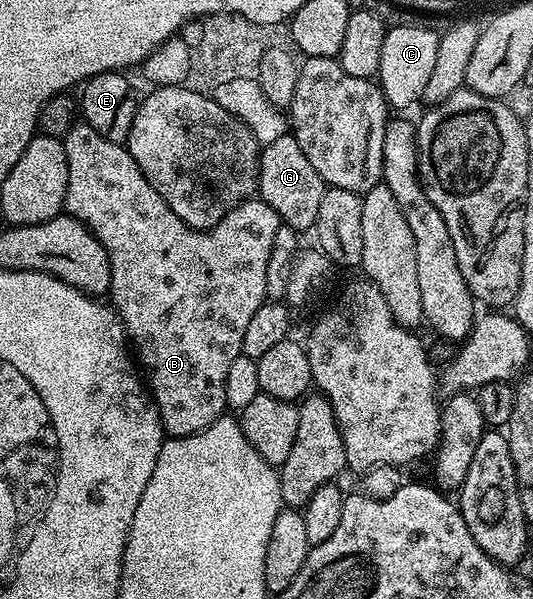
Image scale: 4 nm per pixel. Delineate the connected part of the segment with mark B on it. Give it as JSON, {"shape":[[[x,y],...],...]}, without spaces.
{"shape":[[[76,121],[70,127],[70,132],[62,139],[64,153],[68,157],[68,189],[66,190],[65,214],[73,219],[79,219],[92,234],[98,238],[100,245],[108,253],[110,262],[110,289],[108,292],[109,306],[113,307],[118,320],[122,322],[122,328],[126,330],[126,338],[131,344],[138,346],[137,362],[144,372],[148,390],[158,407],[158,417],[162,430],[170,437],[184,437],[192,433],[200,433],[212,425],[212,421],[221,419],[227,410],[224,397],[224,381],[228,377],[228,368],[232,361],[242,354],[242,342],[244,341],[244,329],[248,329],[248,321],[252,321],[252,313],[260,309],[267,302],[266,286],[268,285],[268,257],[272,257],[272,241],[276,237],[276,229],[280,220],[276,209],[268,205],[260,197],[243,198],[242,203],[236,205],[228,214],[210,230],[194,230],[185,224],[176,213],[168,207],[164,197],[160,197],[156,189],[145,179],[144,173],[136,165],[127,148],[120,143],[113,143],[100,133],[92,130],[85,121]]]}

